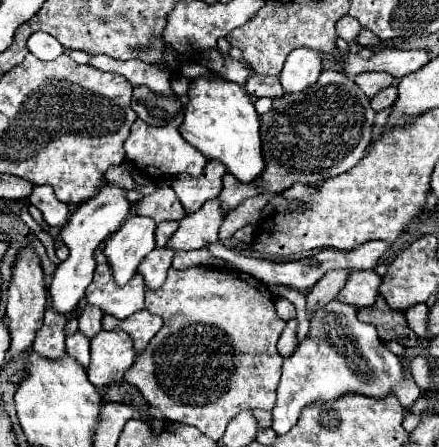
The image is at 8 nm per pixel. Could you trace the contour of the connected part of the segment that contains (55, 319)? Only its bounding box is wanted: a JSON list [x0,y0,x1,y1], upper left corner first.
[33,300,67,360]

